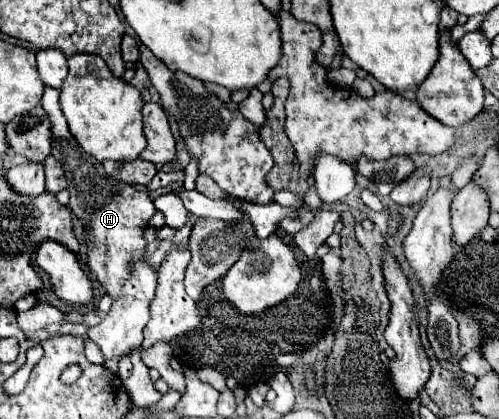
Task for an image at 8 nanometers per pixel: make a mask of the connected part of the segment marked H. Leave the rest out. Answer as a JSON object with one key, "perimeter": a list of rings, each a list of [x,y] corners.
{"perimeter":[[[45,87],[41,107],[49,115],[49,121],[53,123],[53,143],[51,143],[51,155],[59,159],[63,165],[71,201],[69,207],[73,207],[75,217],[89,233],[89,269],[97,277],[97,281],[105,287],[107,293],[115,297],[115,303],[107,317],[87,331],[87,337],[95,341],[105,357],[121,357],[127,355],[131,347],[139,347],[143,341],[143,329],[149,321],[149,305],[155,295],[157,285],[157,273],[141,263],[141,255],[145,251],[145,223],[155,213],[155,207],[145,191],[135,191],[131,185],[117,181],[115,177],[107,175],[103,171],[103,165],[93,159],[91,155],[85,155],[81,151],[79,143],[69,133],[69,127],[65,123],[61,105],[59,105],[59,91],[53,87]]]}

